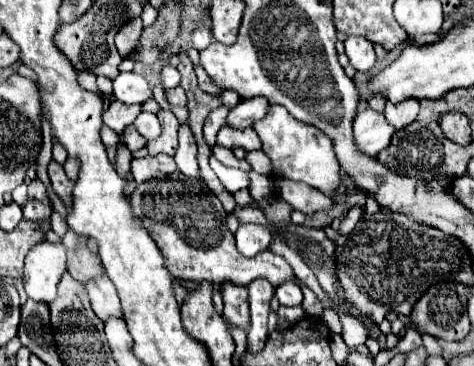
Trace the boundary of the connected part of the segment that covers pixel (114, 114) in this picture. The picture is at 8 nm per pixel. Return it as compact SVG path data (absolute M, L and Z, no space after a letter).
M114 99L110 103L110 109L104 113L104 123L110 125L110 129L114 129L120 135L124 131L124 127L134 123L140 109L142 109L142 105L124 105Z

